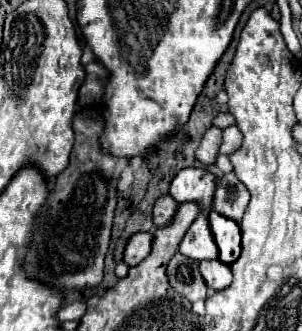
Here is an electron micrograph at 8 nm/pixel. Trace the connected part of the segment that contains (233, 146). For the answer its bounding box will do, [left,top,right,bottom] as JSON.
[221,126,243,154]

